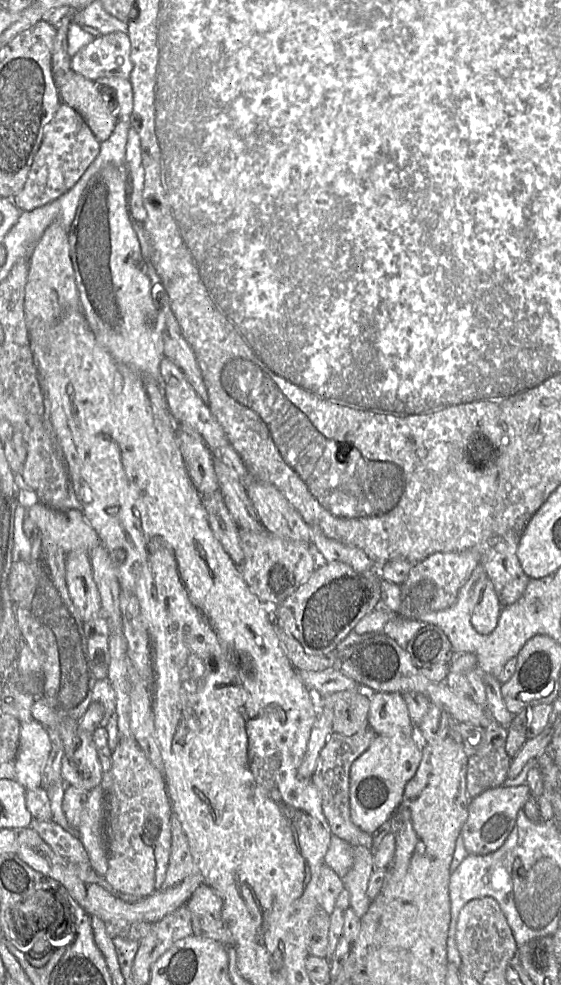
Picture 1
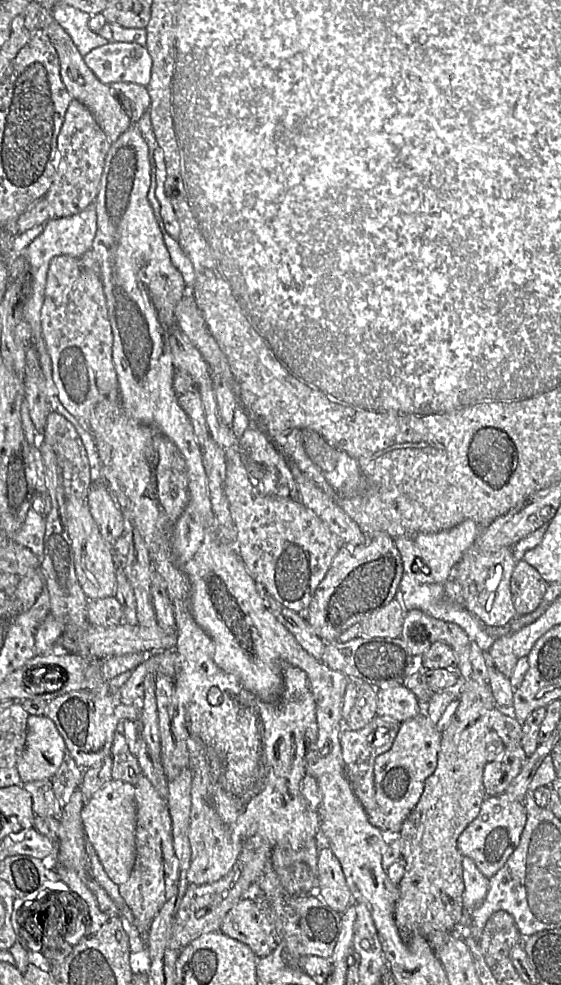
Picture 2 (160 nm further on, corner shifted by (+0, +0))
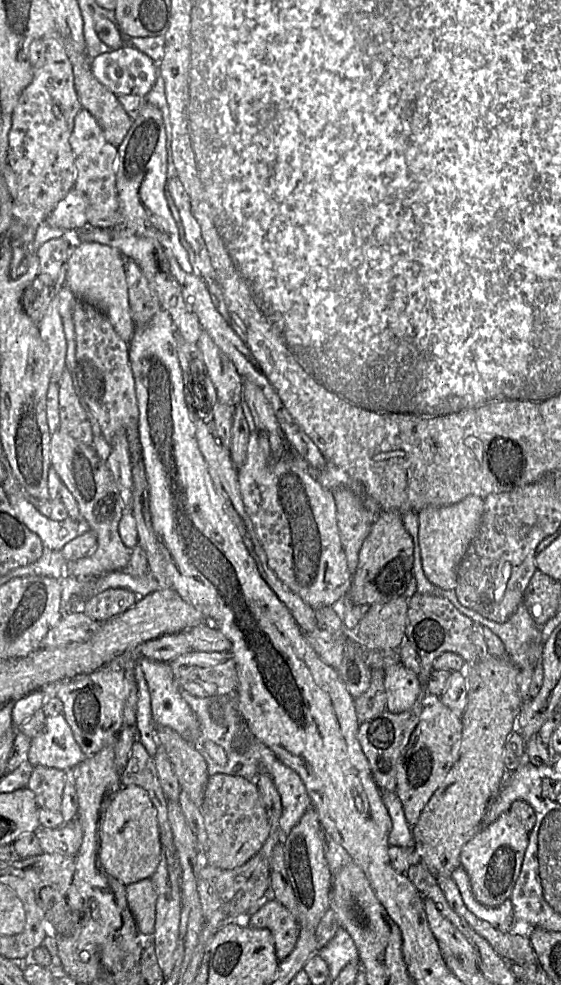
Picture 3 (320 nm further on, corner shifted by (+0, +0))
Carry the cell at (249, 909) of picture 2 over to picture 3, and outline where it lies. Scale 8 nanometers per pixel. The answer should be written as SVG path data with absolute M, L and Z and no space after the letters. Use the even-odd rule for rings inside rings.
M264 900L258 908L249 910L245 924L251 928L268 929L271 932L280 961L291 954L300 934L298 921L276 900Z

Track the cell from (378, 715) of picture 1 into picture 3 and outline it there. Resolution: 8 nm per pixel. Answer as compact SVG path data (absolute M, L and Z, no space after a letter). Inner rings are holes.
M400 662L385 670L386 710L401 713L409 710L419 699L422 685L419 675Z

